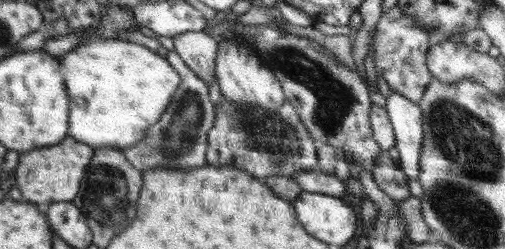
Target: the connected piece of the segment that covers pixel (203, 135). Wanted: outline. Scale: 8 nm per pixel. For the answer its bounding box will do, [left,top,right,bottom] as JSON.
[122,51,217,171]

